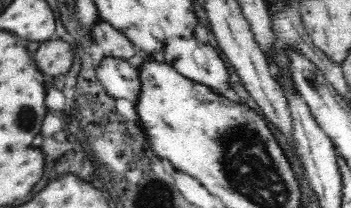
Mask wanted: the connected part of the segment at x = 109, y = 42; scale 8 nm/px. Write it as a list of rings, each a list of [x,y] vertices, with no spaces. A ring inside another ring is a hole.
[[[100,20],[91,32],[92,39],[102,47],[105,56],[128,60],[135,55],[131,40],[110,23]]]

